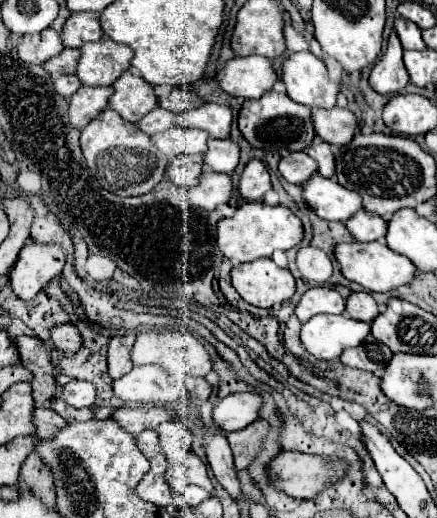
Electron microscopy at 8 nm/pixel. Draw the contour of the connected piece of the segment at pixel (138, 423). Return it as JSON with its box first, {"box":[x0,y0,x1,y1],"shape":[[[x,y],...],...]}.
{"box":[111,407,173,435],"shape":[[[121,407],[113,411],[111,419],[119,423],[121,429],[125,429],[131,435],[139,435],[145,429],[157,429],[163,421],[173,419],[173,409],[163,407],[151,407],[151,409],[139,409],[139,407]]]}

